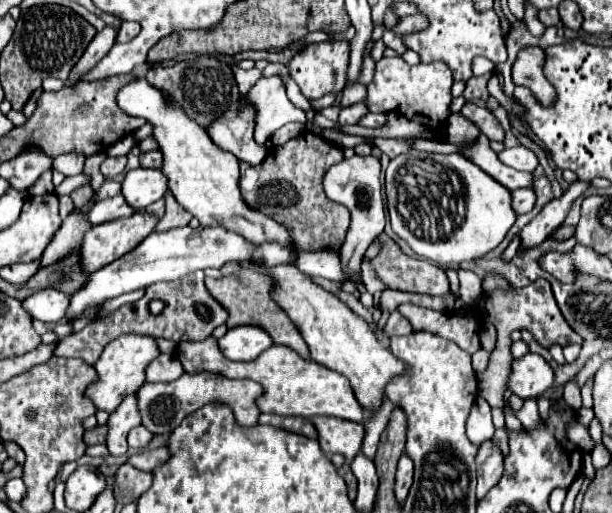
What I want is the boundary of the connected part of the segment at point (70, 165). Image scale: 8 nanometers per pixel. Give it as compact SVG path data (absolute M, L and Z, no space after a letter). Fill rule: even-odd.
M70 152L70 154L58 156L58 158L54 160L52 168L58 170L58 172L62 172L64 176L74 176L74 174L82 174L82 172L84 172L84 160L86 160L84 156Z

